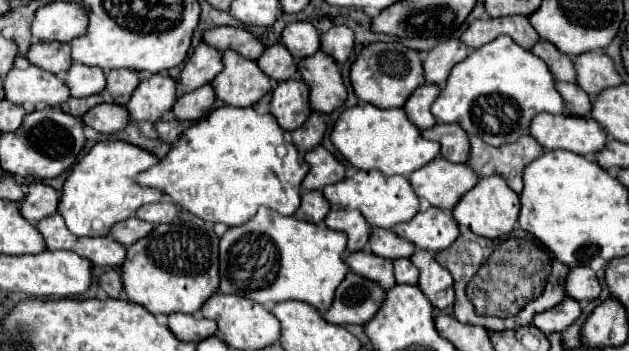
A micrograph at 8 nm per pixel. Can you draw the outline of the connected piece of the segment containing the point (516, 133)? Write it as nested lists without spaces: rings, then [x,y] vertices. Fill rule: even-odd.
[[[499,36],[475,48],[463,62],[453,66],[431,112],[437,122],[455,122],[469,136],[479,136],[491,146],[501,146],[527,134],[533,116],[539,112],[563,114],[563,98],[555,90],[555,80],[541,58],[517,46],[511,38]]]

